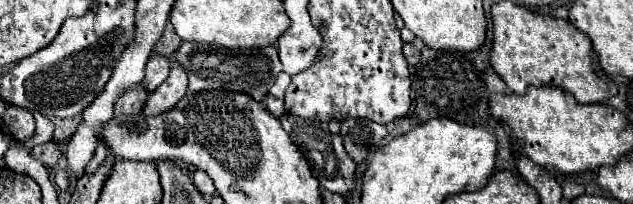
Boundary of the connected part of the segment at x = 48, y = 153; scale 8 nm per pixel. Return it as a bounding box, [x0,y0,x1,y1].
[31,142,61,166]

